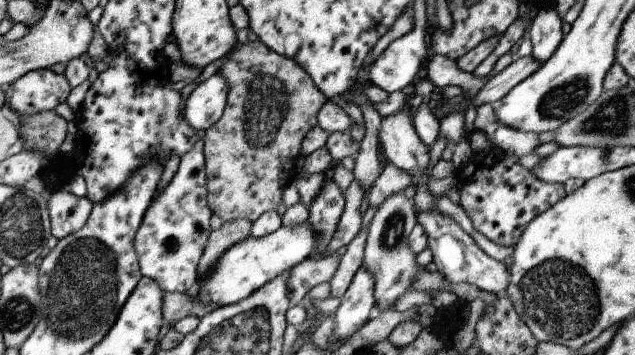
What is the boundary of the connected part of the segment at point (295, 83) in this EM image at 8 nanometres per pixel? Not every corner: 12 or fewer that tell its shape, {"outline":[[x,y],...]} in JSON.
{"outline":[[238,43],[204,132],[207,206],[275,211],[326,98],[290,58]]}

